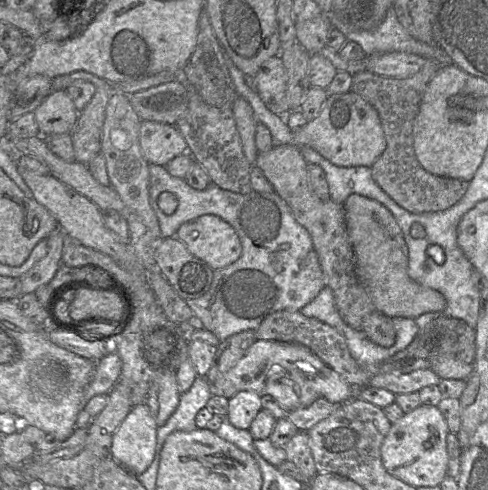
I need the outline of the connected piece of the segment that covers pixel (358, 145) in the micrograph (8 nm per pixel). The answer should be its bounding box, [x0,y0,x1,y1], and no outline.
[293,91,386,167]

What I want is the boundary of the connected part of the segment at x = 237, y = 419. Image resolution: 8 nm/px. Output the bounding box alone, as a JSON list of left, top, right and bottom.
[226,391,263,429]

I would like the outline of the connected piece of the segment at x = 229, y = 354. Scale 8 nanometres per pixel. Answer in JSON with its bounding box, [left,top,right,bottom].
[205,330,255,383]

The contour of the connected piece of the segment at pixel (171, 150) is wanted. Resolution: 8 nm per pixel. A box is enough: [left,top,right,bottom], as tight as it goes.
[139,120,188,165]

